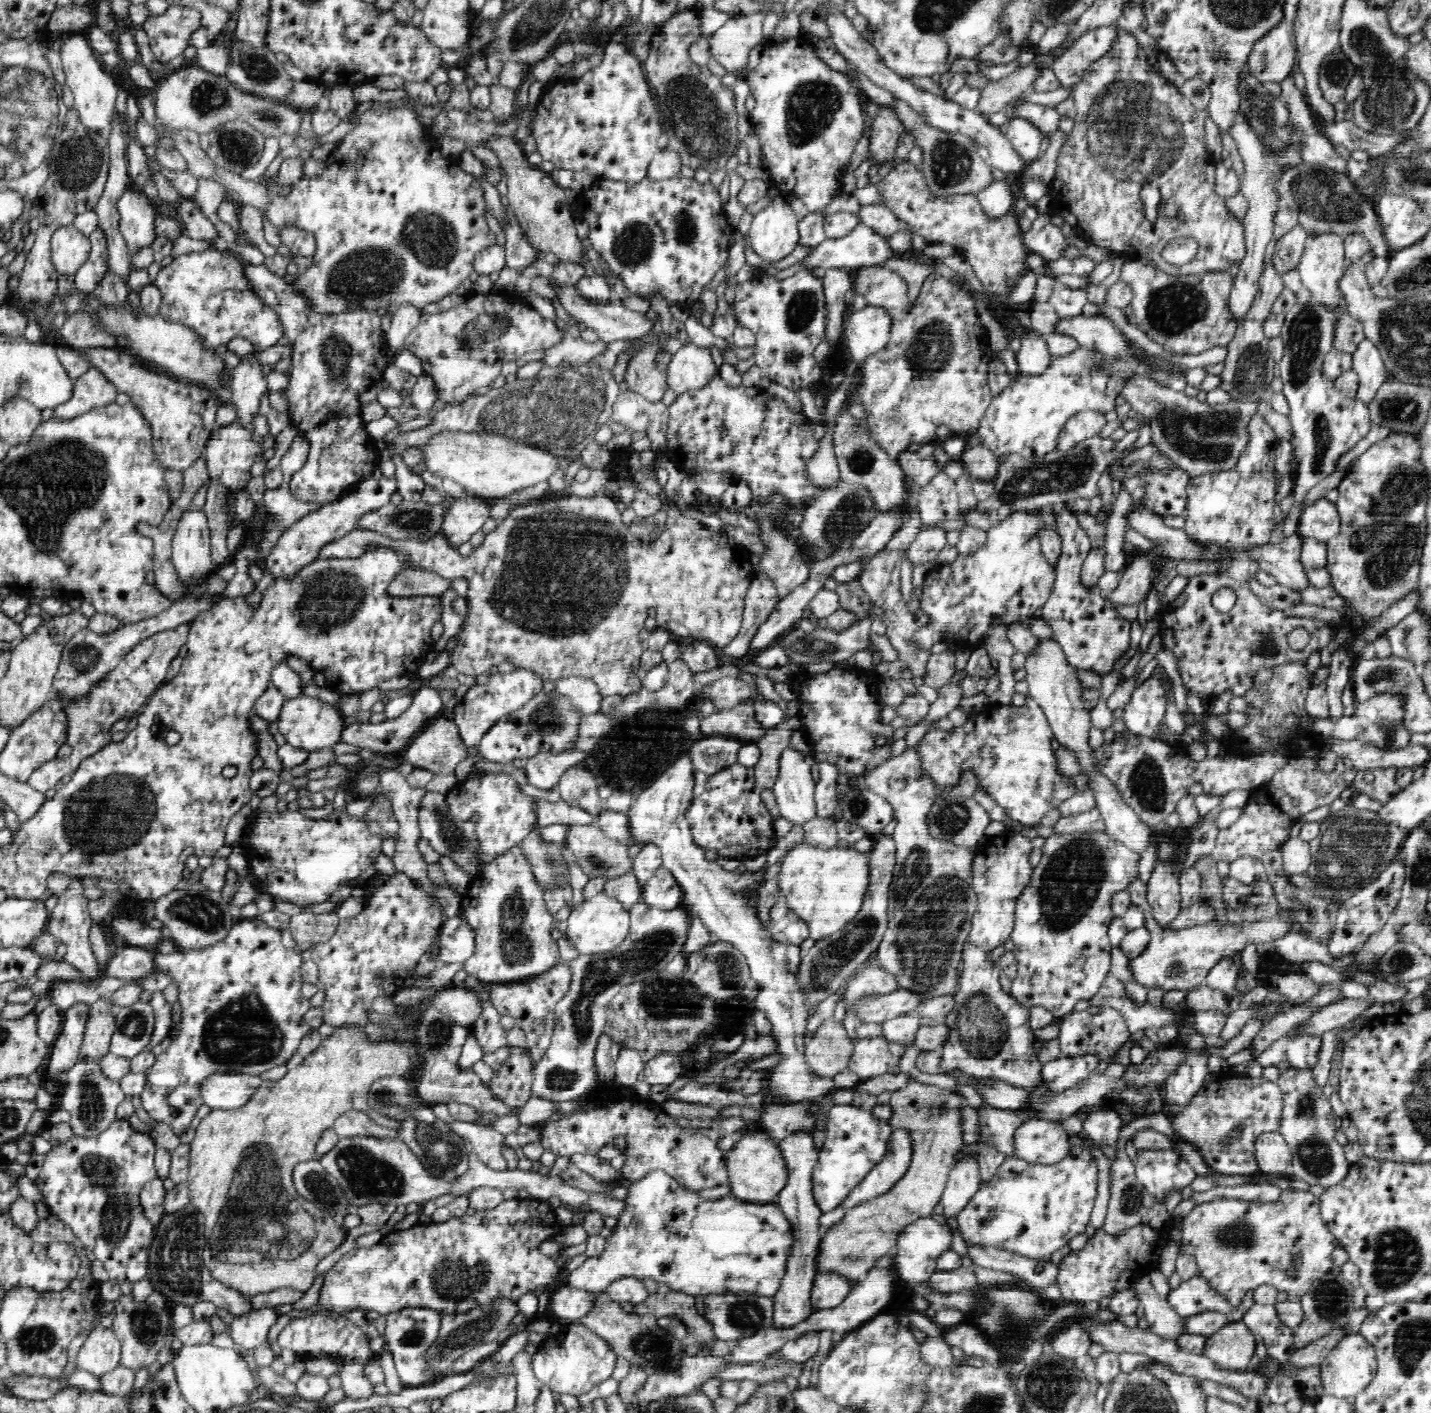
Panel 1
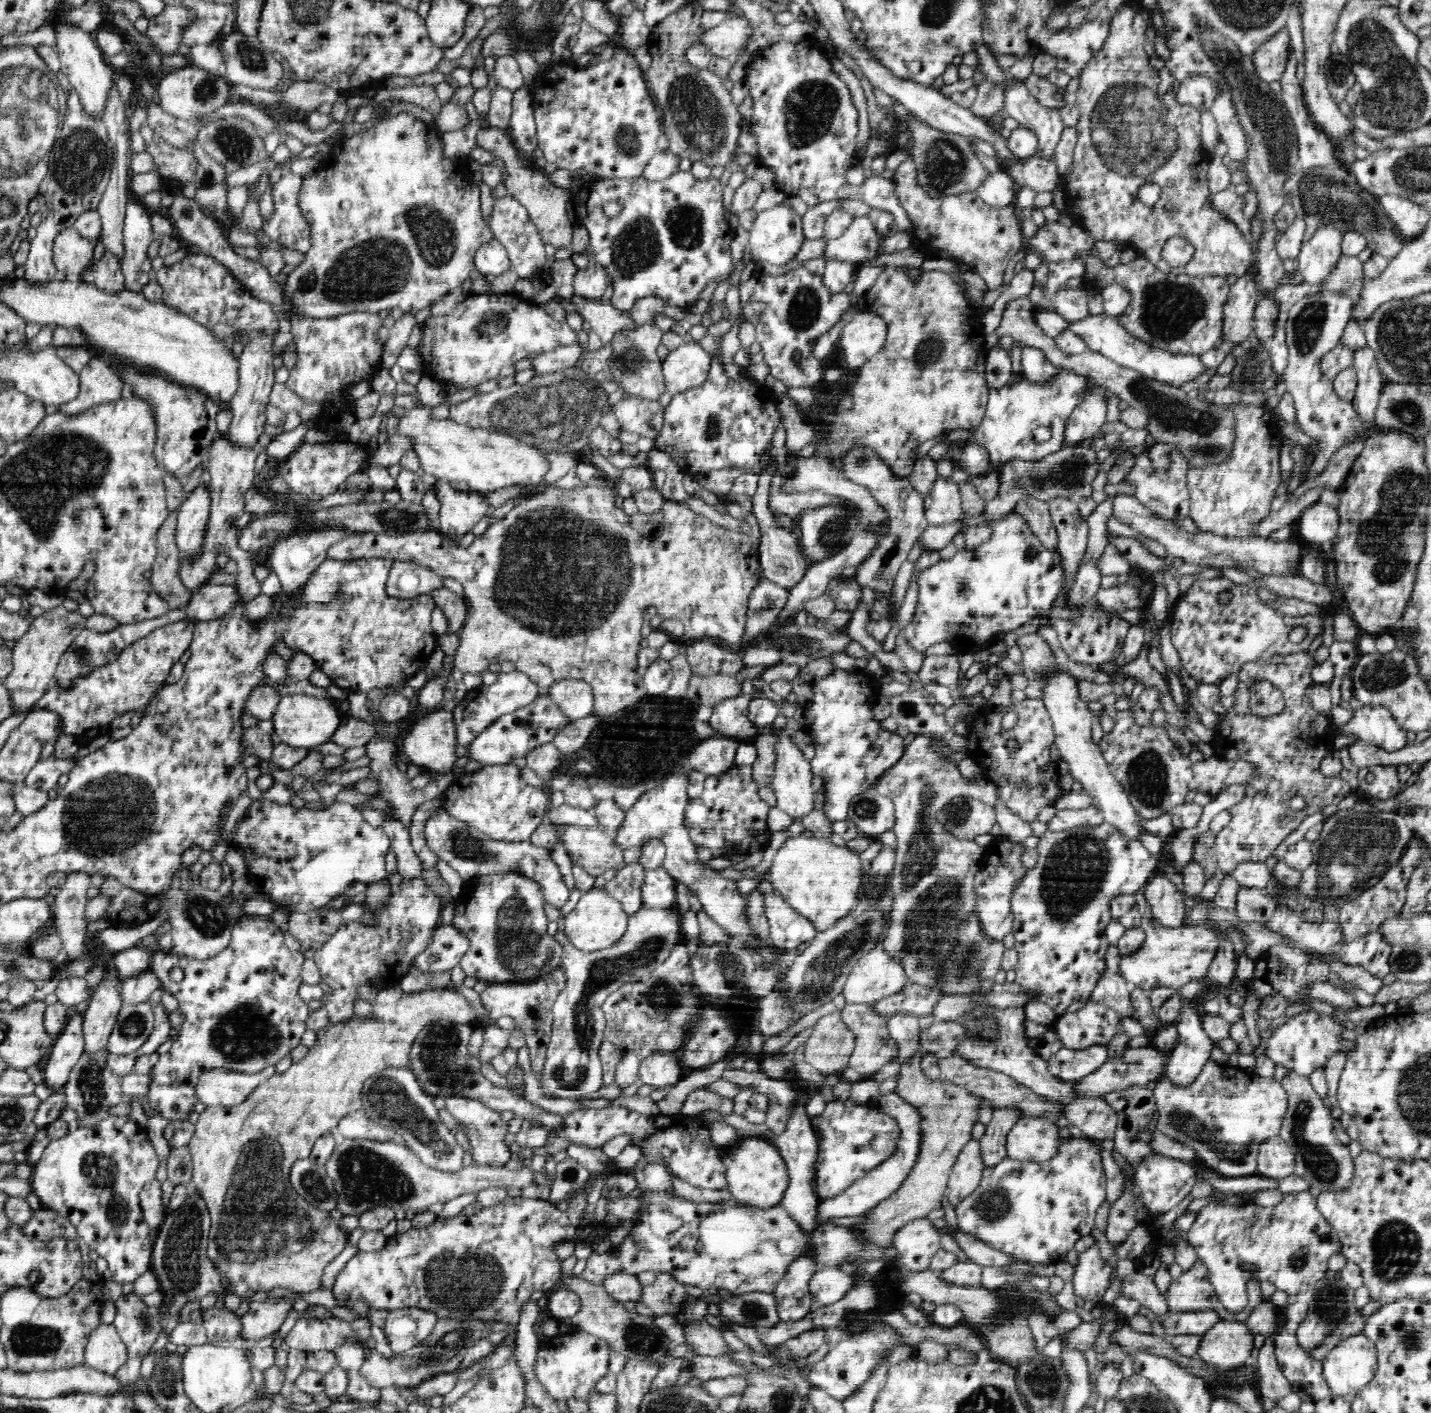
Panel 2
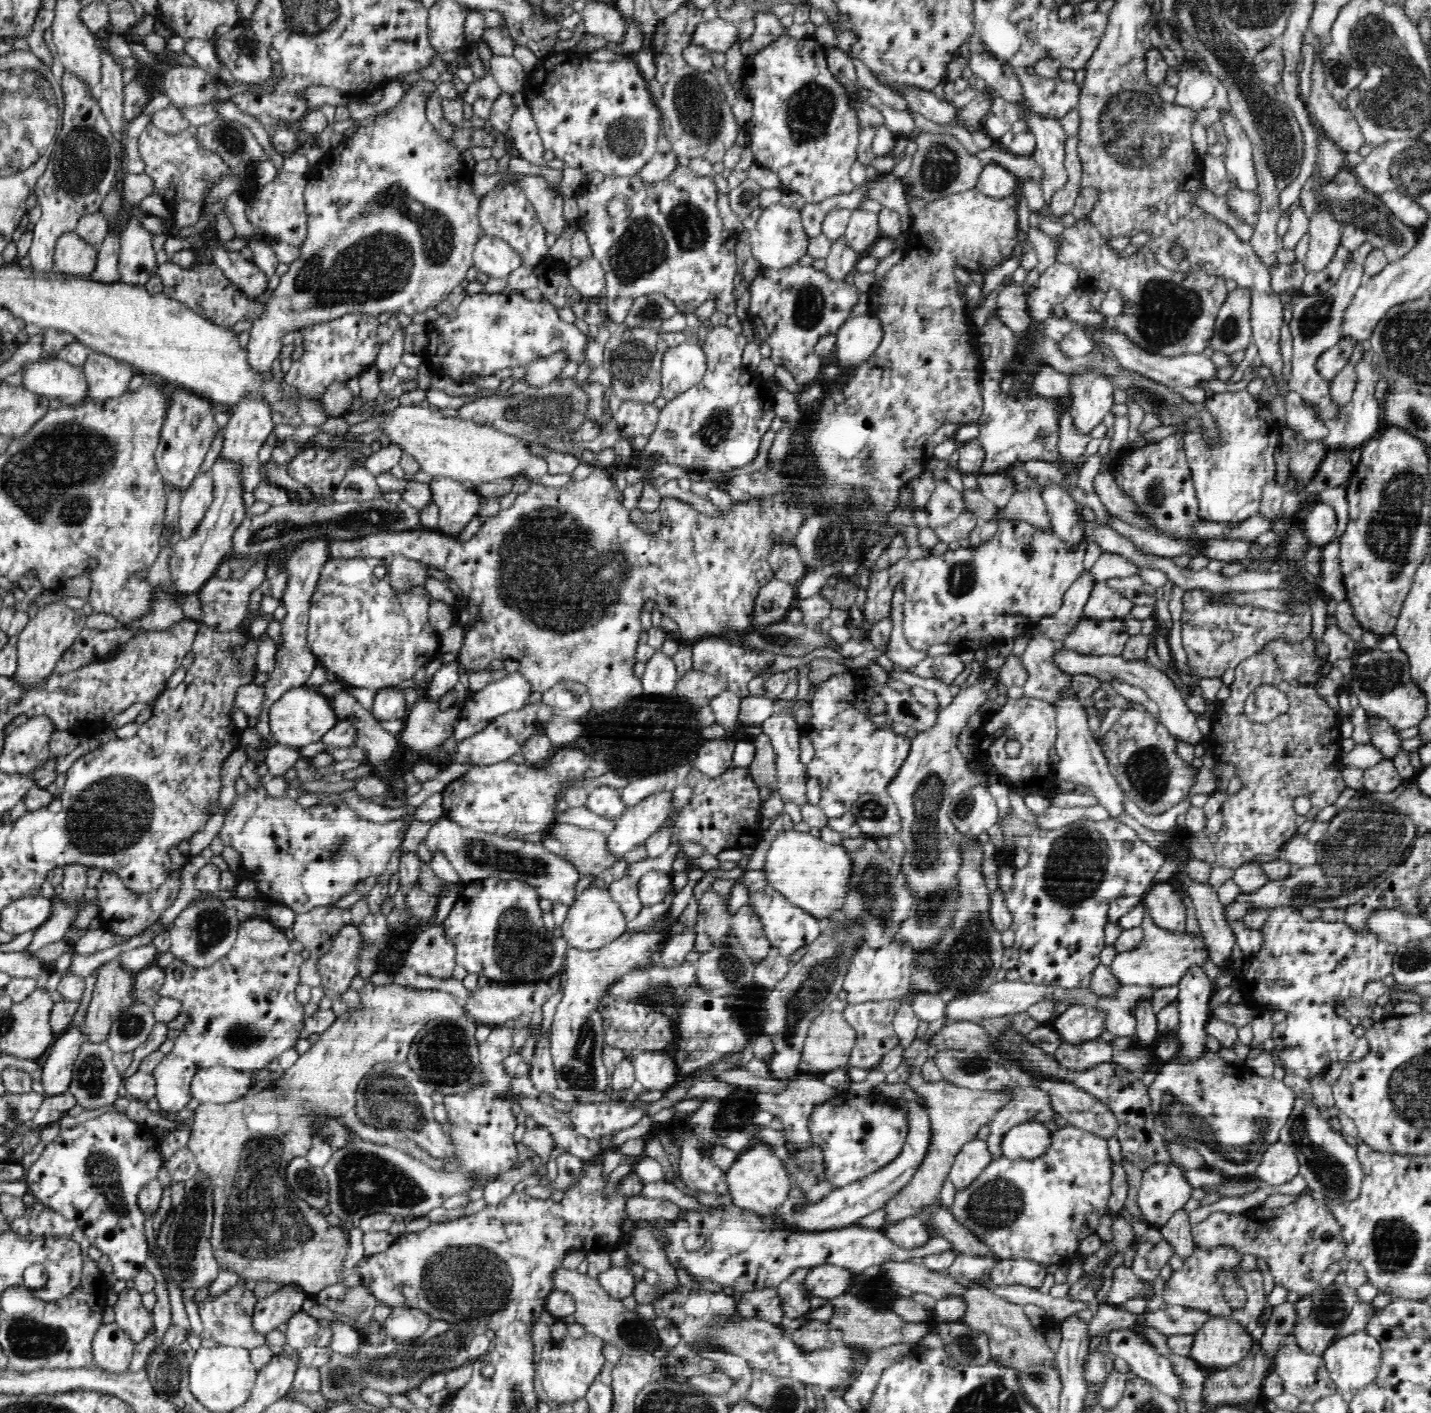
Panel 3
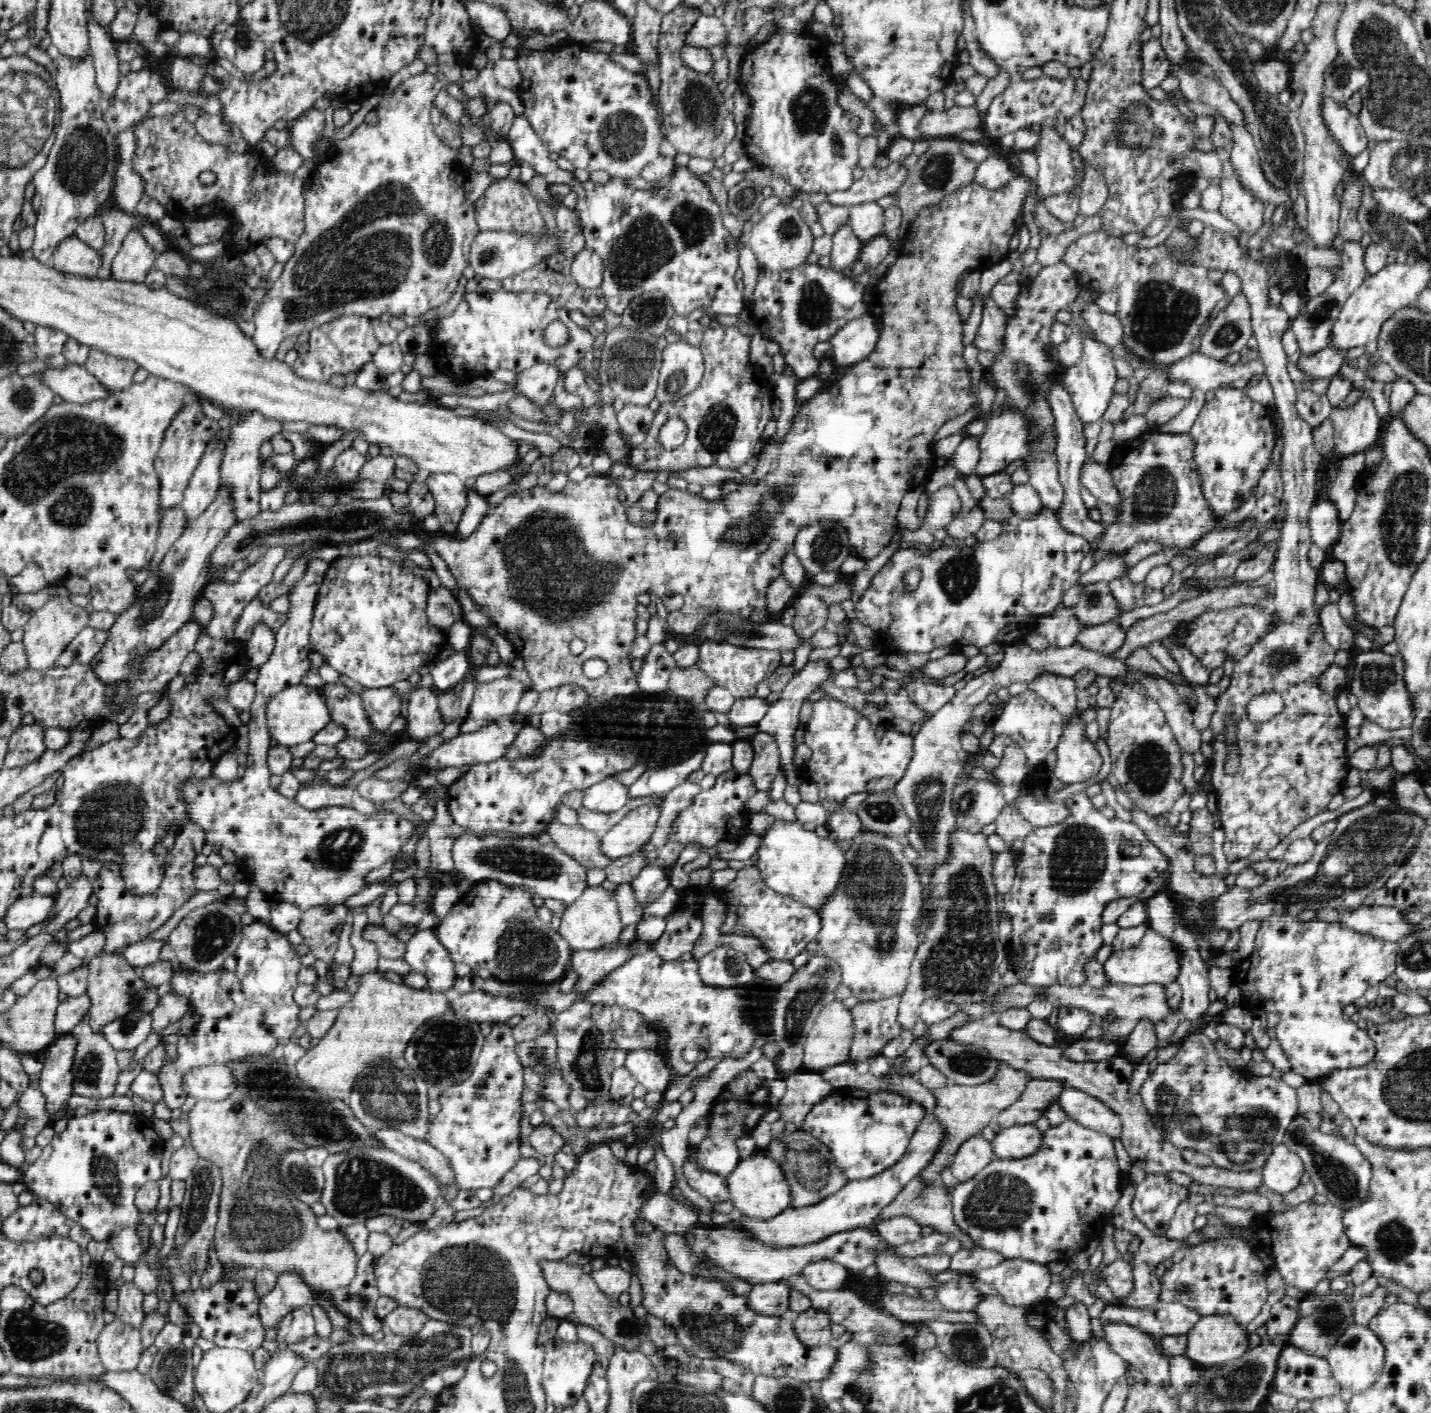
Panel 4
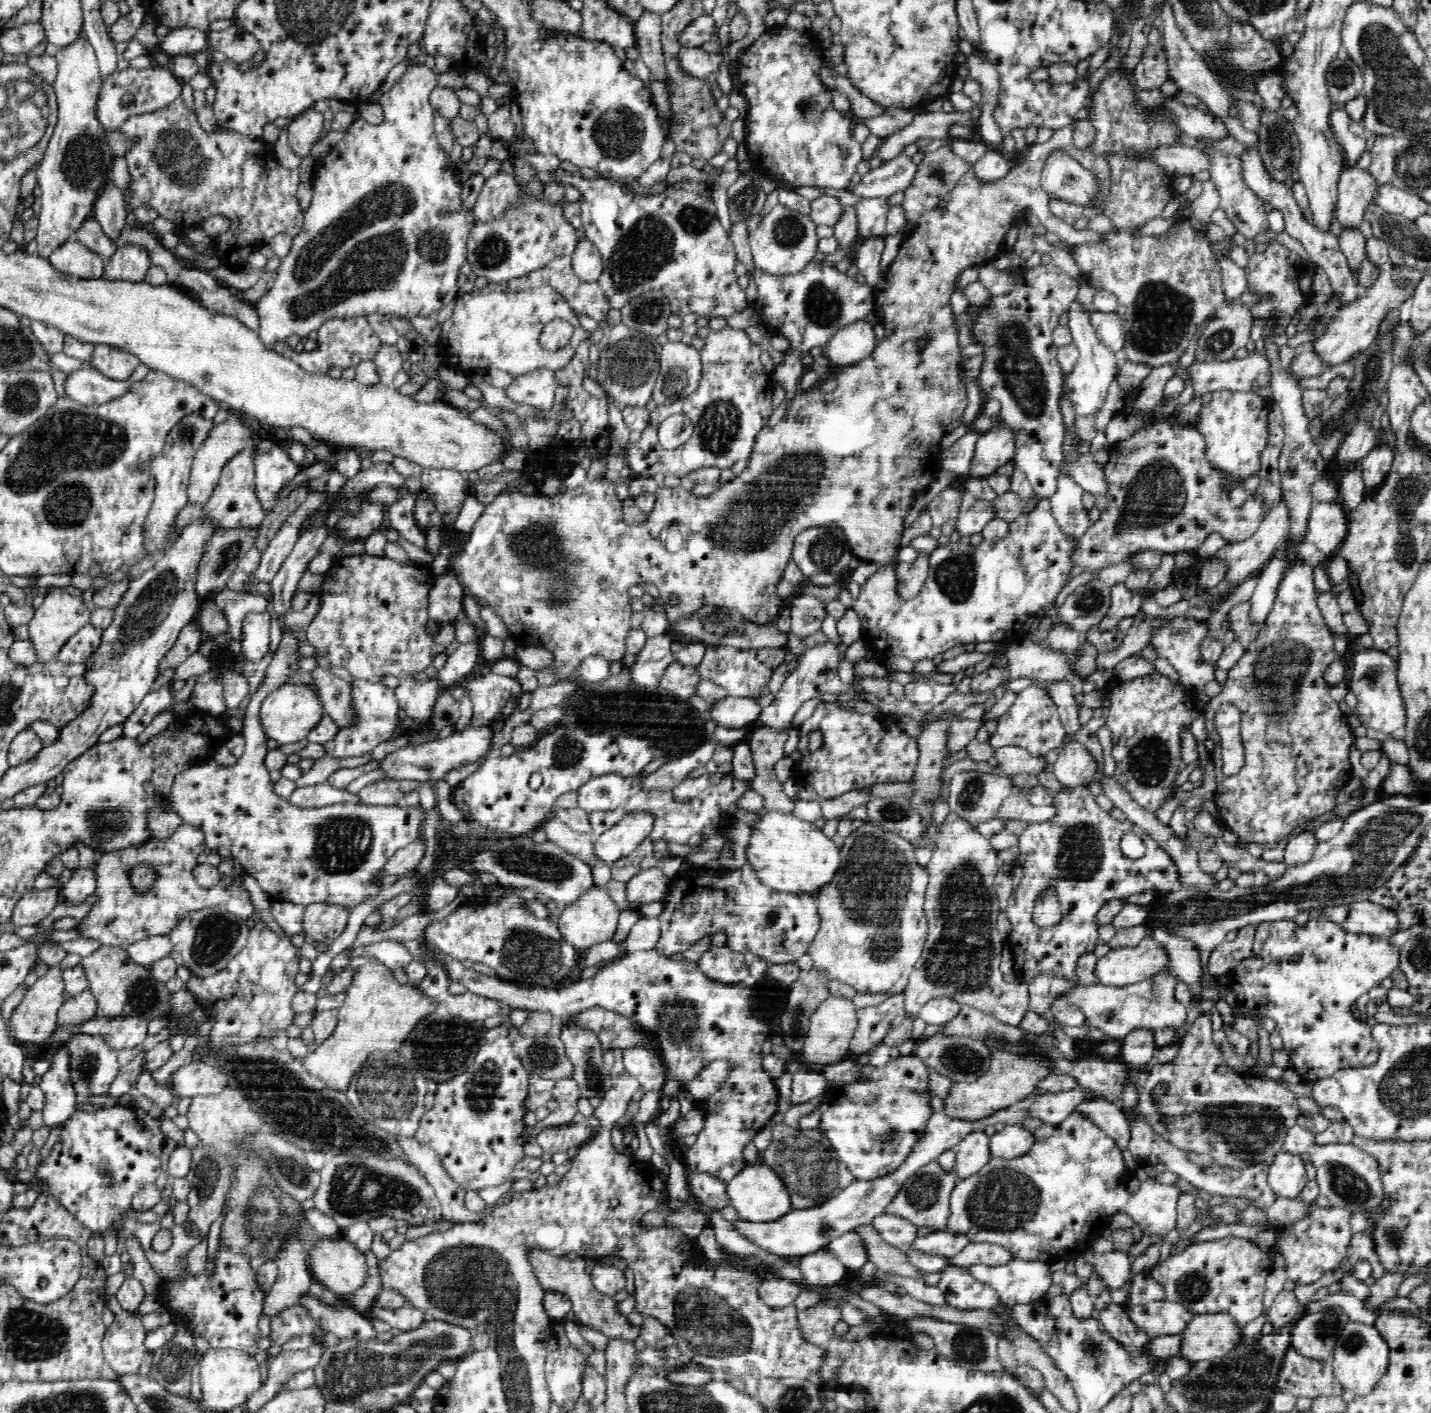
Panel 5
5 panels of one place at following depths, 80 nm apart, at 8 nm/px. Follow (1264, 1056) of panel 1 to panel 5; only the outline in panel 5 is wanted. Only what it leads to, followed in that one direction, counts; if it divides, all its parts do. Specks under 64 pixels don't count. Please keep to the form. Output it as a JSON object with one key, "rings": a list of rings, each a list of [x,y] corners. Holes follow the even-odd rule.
{"rings":[[[1321,918],[1310,919],[1305,923],[1301,923],[1296,919],[1260,923],[1256,929],[1255,941],[1252,947],[1252,955],[1239,961],[1236,968],[1234,968],[1234,972],[1232,972],[1232,974],[1234,974],[1232,980],[1238,980],[1238,982],[1234,982],[1233,990],[1238,990],[1237,998],[1240,998],[1240,994],[1242,994],[1242,998],[1237,1000],[1237,1004],[1246,1006],[1246,1008],[1250,1008],[1250,1010],[1256,1009],[1258,1013],[1269,1016],[1272,1020],[1275,1020],[1277,1024],[1275,1030],[1278,1031],[1283,1038],[1282,1054],[1284,1058],[1292,1063],[1292,1069],[1301,1076],[1303,1082],[1312,1082],[1318,1079],[1328,1078],[1340,1069],[1370,1067],[1377,1062],[1379,1057],[1379,1046],[1371,1034],[1371,1026],[1369,1026],[1366,1021],[1355,1018],[1353,1012],[1350,1011],[1350,1006],[1354,1004],[1356,998],[1361,994],[1368,992],[1368,990],[1374,988],[1374,986],[1380,986],[1382,980],[1388,978],[1388,976],[1392,974],[1392,971],[1399,966],[1399,947],[1392,945],[1388,939],[1380,938],[1379,936],[1346,932],[1338,923],[1329,922],[1328,920],[1323,920]],[[1292,956],[1296,956],[1298,960],[1290,961]],[[1236,984],[1238,984],[1238,986],[1236,986]]]}

